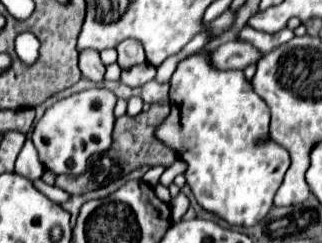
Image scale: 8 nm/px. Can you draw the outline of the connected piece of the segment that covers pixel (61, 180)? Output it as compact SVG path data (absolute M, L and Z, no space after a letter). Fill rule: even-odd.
M153 103L147 111L141 111L135 117L131 117L131 115L119 117L115 121L115 133L113 133L111 149L91 157L91 161L87 163L87 169L85 169L83 175L75 175L75 177L71 177L71 175L57 175L55 185L61 187L63 191L67 191L69 195L75 195L75 193L87 193L87 191L105 187L111 181L115 181L119 177L125 177L129 171L133 171L133 169L137 169L141 165L149 165L149 167L163 165L163 167L169 167L177 159L177 153L171 151L169 147L165 147L163 143L159 143L155 139L155 135L153 135L155 127L167 115L169 115L169 103Z

